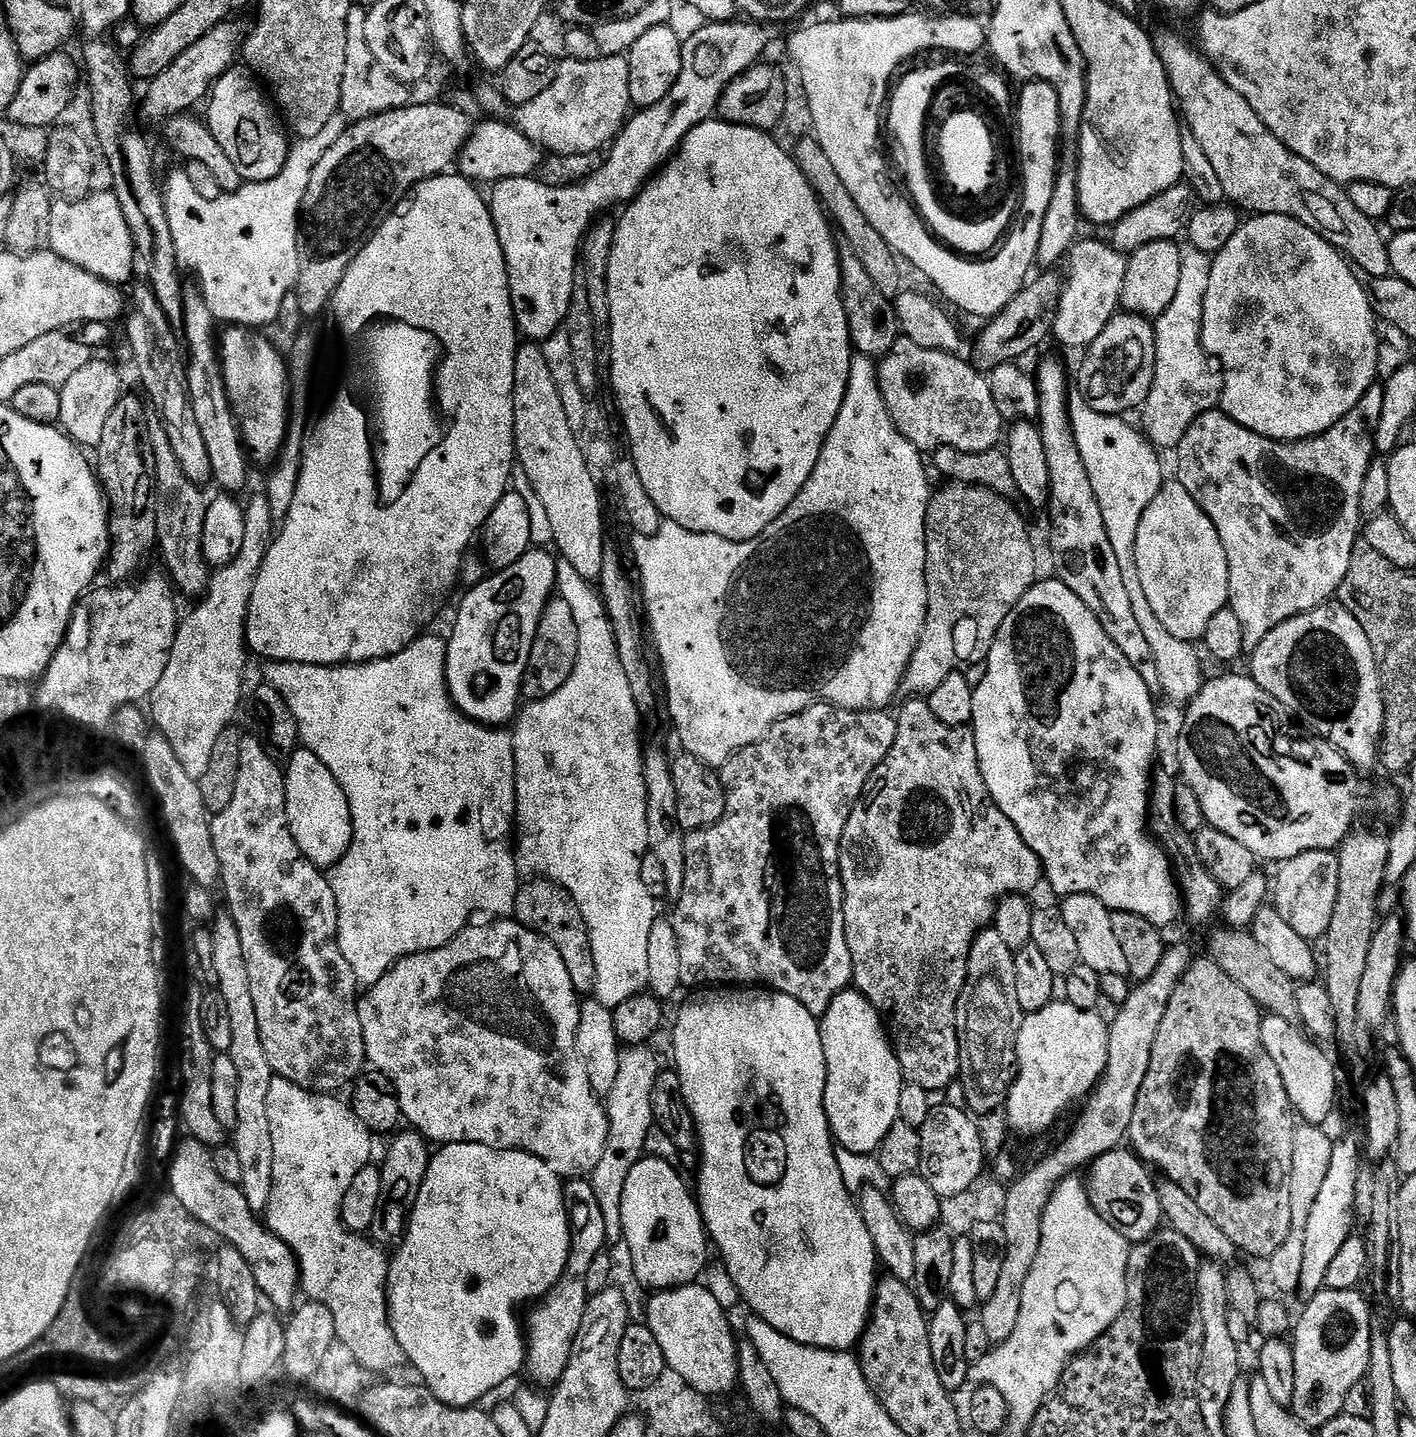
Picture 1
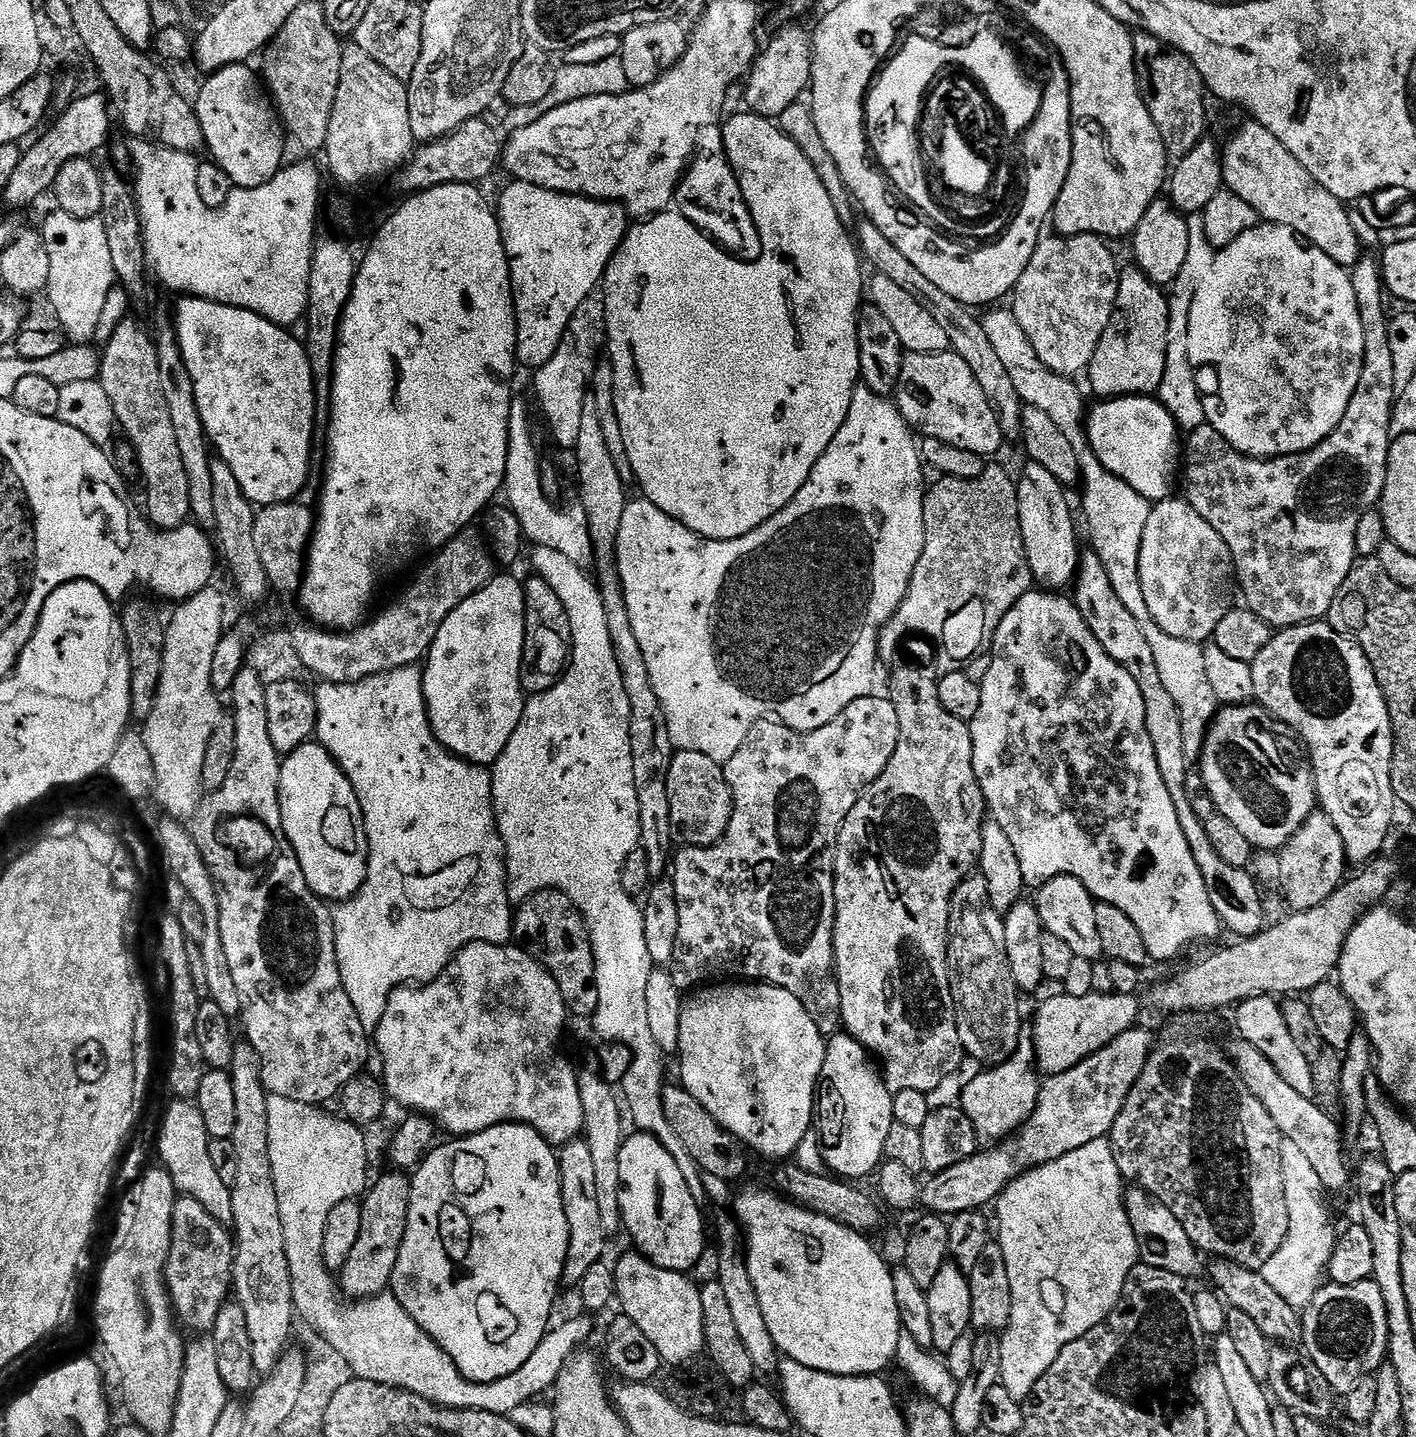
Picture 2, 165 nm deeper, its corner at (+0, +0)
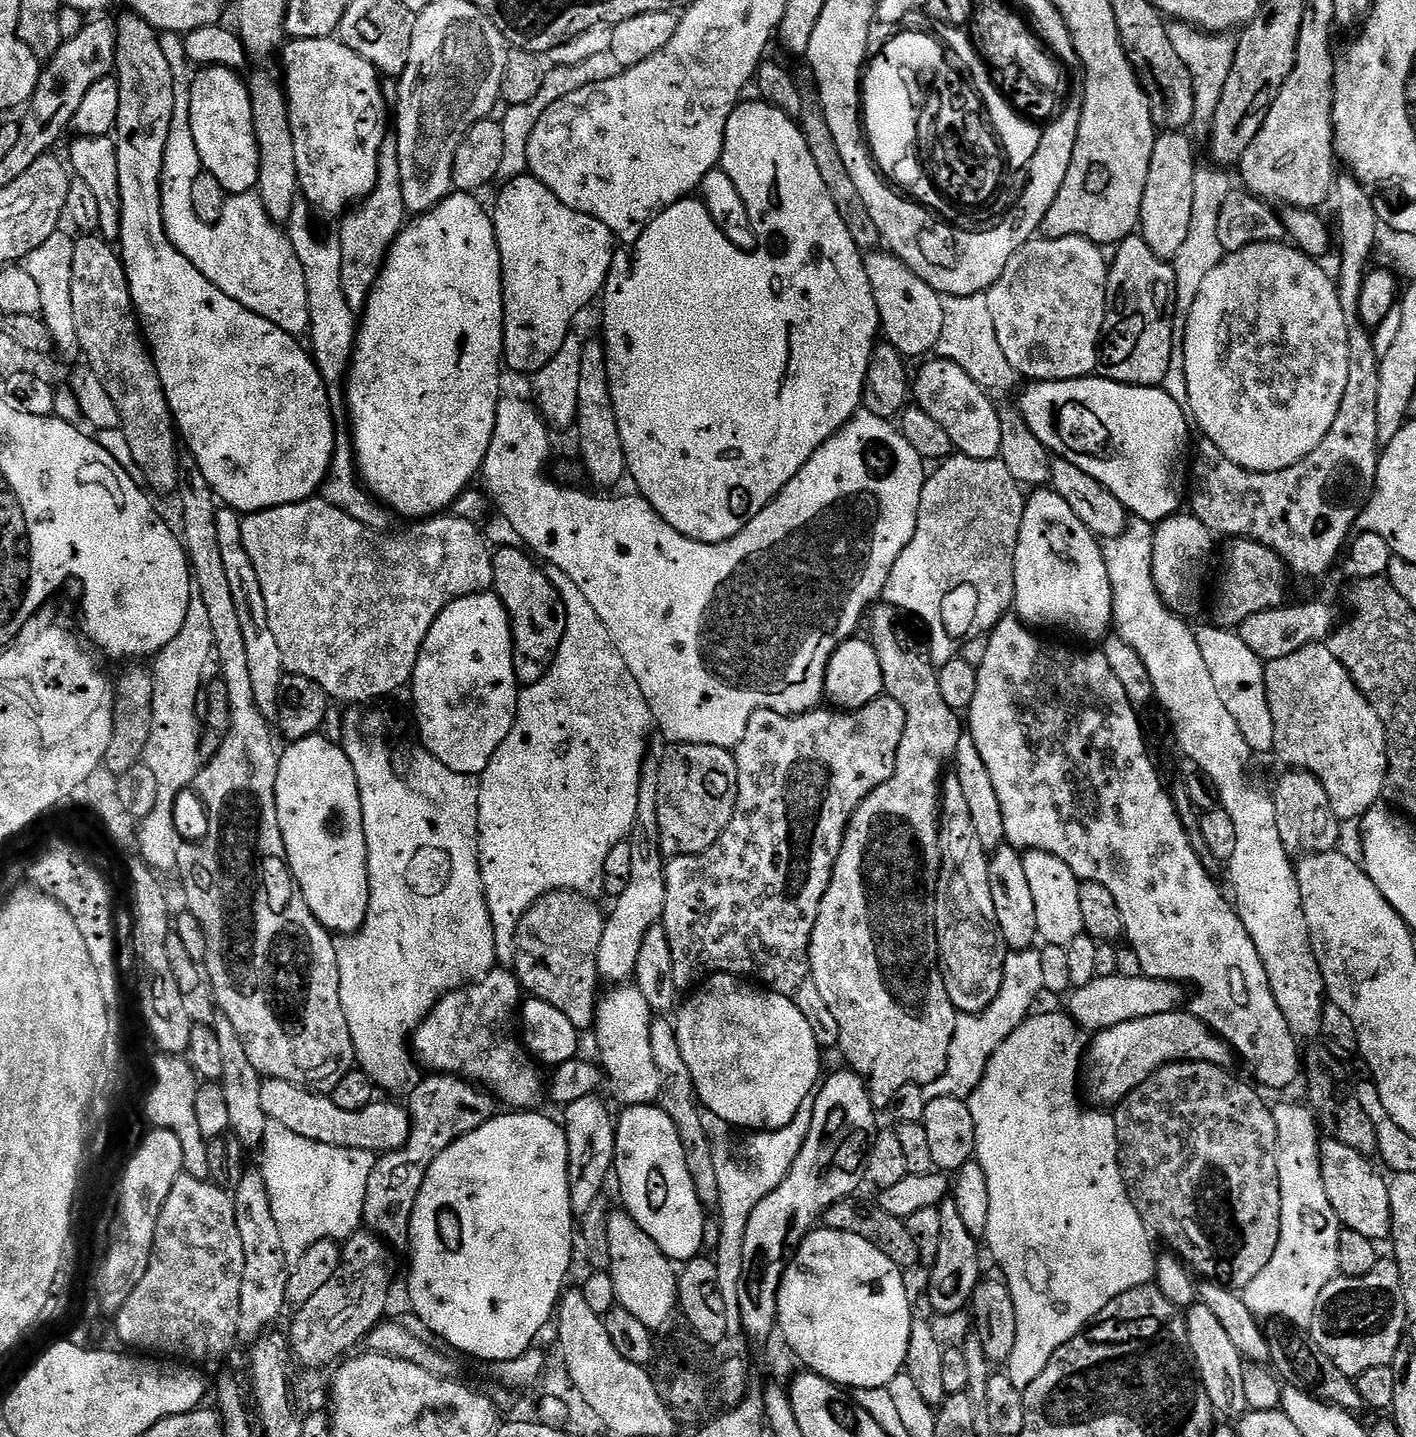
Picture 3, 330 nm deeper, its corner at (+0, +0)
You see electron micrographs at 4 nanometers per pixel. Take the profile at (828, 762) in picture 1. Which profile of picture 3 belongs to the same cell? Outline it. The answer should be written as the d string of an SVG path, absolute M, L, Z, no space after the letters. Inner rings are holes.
M887 694L879 696L865 708L859 708L857 712L824 711L813 710L804 712L801 716L787 716L778 714L774 710L758 710L752 715L750 722L746 722L746 734L743 736L742 742L738 742L738 746L734 749L738 766L738 794L730 826L726 826L726 830L718 838L718 842L714 842L714 846L710 846L705 852L700 852L697 856L673 856L665 863L666 906L662 923L666 930L666 938L670 938L670 950L674 954L674 982L680 989L695 989L701 982L707 981L710 976L751 978L763 985L765 989L790 998L790 1002L794 1002L794 1006L798 1006L798 1010L802 1010L802 1014L806 1014L806 1018L814 1030L814 1038L820 1043L821 1049L828 1050L828 1048L835 1049L839 1045L838 1022L834 1018L834 1014L830 1014L830 1006L826 1006L822 994L818 994L818 986L814 986L808 957L810 938L814 930L814 922L818 918L820 903L832 881L832 871L838 854L842 850L842 842L849 820L858 810L860 803L875 788L882 786L882 782L886 782L890 778L890 774L894 774L894 762L898 758L898 742L902 742L906 714L902 710L902 706L898 702L894 702L894 698L890 698Z

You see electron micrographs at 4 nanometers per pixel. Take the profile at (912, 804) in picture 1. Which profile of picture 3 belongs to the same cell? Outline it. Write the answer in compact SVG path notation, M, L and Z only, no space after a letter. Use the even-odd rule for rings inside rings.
M880 602L871 609L870 620L871 616L870 643L882 666L884 691L902 706L906 726L902 730L902 742L898 742L894 774L860 803L848 822L832 881L814 922L808 957L814 986L818 986L818 994L822 994L826 1006L830 1006L830 1014L834 1014L838 1022L838 1052L844 1055L848 1063L845 1065L864 1079L873 1108L888 1110L894 1094L902 1090L902 1086L923 1086L944 1073L958 1019L940 972L936 926L931 915L924 916L924 892L931 893L936 887L942 855L940 793L946 772L944 763L947 760L949 763L956 755L962 720L942 699L937 669L931 668L927 658L904 637L900 609Z

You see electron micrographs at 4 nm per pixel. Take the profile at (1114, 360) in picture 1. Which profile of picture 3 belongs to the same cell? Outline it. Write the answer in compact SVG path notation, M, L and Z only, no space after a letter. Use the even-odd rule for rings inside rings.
M1133 234L1115 245L1116 257L1111 257L1108 269L1108 314L1104 317L1104 331L1100 337L1100 351L1098 353L1098 372L1103 379L1113 380L1119 384L1133 384L1139 388L1155 388L1163 385L1166 378L1166 370L1170 370L1170 354L1172 353L1172 309L1174 307L1174 285L1176 276L1172 272L1169 261L1160 260L1150 246L1146 246L1144 237Z

